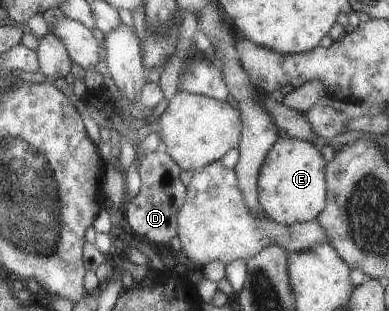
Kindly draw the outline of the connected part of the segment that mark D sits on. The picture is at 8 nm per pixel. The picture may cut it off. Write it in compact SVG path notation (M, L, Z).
M161 149L140 157L138 161L140 188L132 199L128 199L125 212L126 223L138 238L166 246L170 238L176 235L176 214L183 204L186 191L186 186L180 181L179 172L176 162Z

